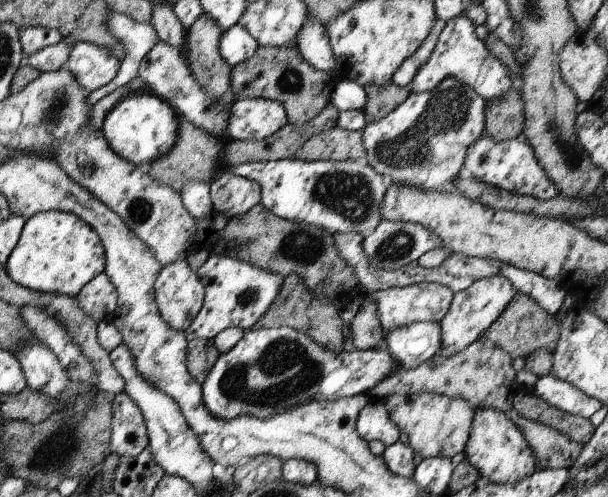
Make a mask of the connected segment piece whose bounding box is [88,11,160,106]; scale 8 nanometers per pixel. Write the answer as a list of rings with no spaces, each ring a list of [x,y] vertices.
[[[110,11],[106,16],[106,26],[110,36],[122,44],[124,60],[121,61],[120,70],[116,78],[112,78],[112,82],[88,94],[88,106],[136,78],[140,62],[160,39],[151,24],[135,21],[124,12]]]

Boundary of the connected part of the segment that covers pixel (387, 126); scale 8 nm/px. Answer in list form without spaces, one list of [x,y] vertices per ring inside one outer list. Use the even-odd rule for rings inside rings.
[[[445,78],[430,92],[411,92],[386,118],[367,123],[362,140],[367,161],[378,174],[388,174],[396,184],[446,192],[464,171],[468,148],[485,134],[485,100],[468,84]]]

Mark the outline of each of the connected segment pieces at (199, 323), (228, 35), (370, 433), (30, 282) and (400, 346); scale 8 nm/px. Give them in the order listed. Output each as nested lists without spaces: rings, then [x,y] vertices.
[[[213,250],[207,260],[198,268],[196,274],[205,290],[204,302],[192,324],[183,331],[186,340],[213,340],[228,327],[240,327],[250,330],[254,324],[268,312],[268,308],[278,298],[284,277],[276,272],[252,266],[250,262],[234,256],[226,256]]]
[[[238,23],[232,26],[232,28],[223,31],[222,38],[220,38],[222,58],[231,67],[254,56],[259,46],[258,42],[252,38],[248,30]]]
[[[375,402],[362,408],[356,420],[356,430],[365,441],[380,440],[385,446],[390,446],[399,441],[400,430],[390,420],[390,409]]]
[[[44,211],[24,224],[18,244],[5,268],[11,279],[28,290],[76,298],[91,280],[106,271],[107,254],[102,238],[85,220],[66,211]]]
[[[416,322],[394,328],[386,334],[383,346],[402,368],[412,370],[438,354],[442,344],[440,322]]]

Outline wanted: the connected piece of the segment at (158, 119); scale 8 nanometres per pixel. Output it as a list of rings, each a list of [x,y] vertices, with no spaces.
[[[148,91],[127,96],[122,102],[118,102],[117,107],[112,108],[107,116],[101,131],[111,143],[111,148],[124,157],[124,160],[145,169],[152,162],[172,152],[178,138],[179,118],[167,101]]]

